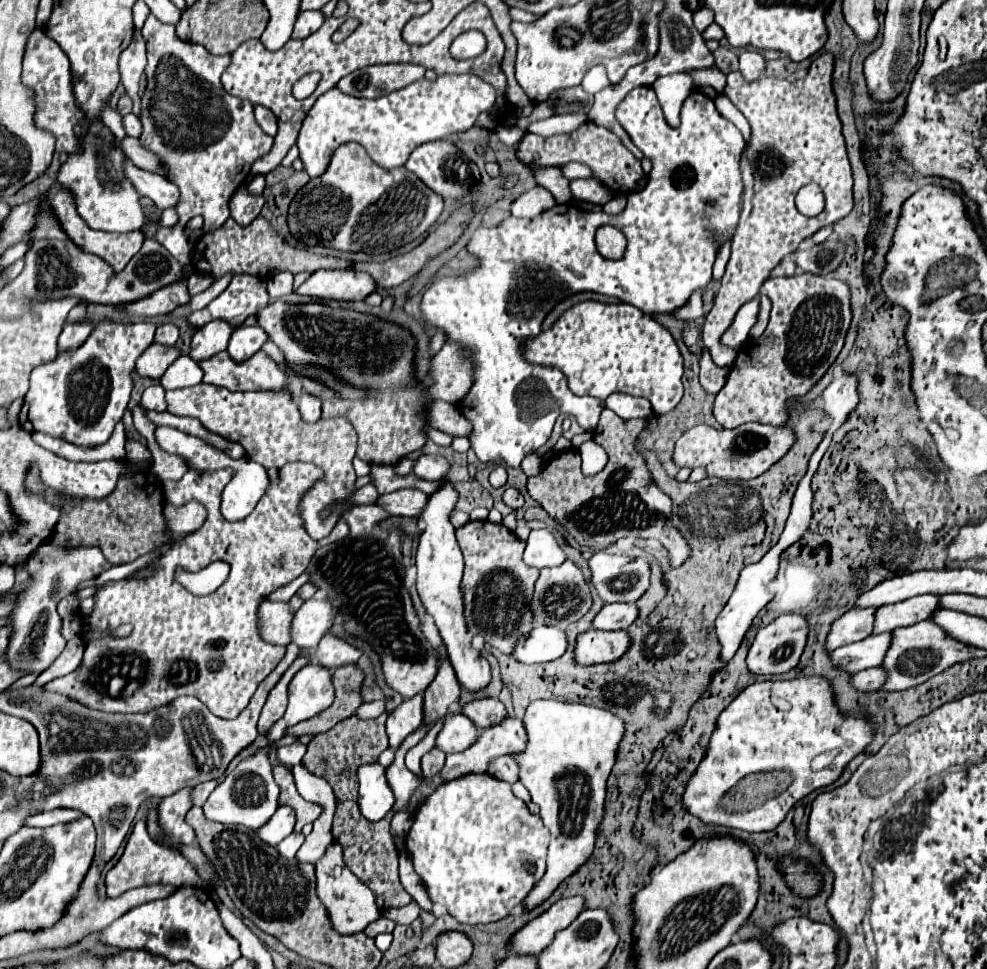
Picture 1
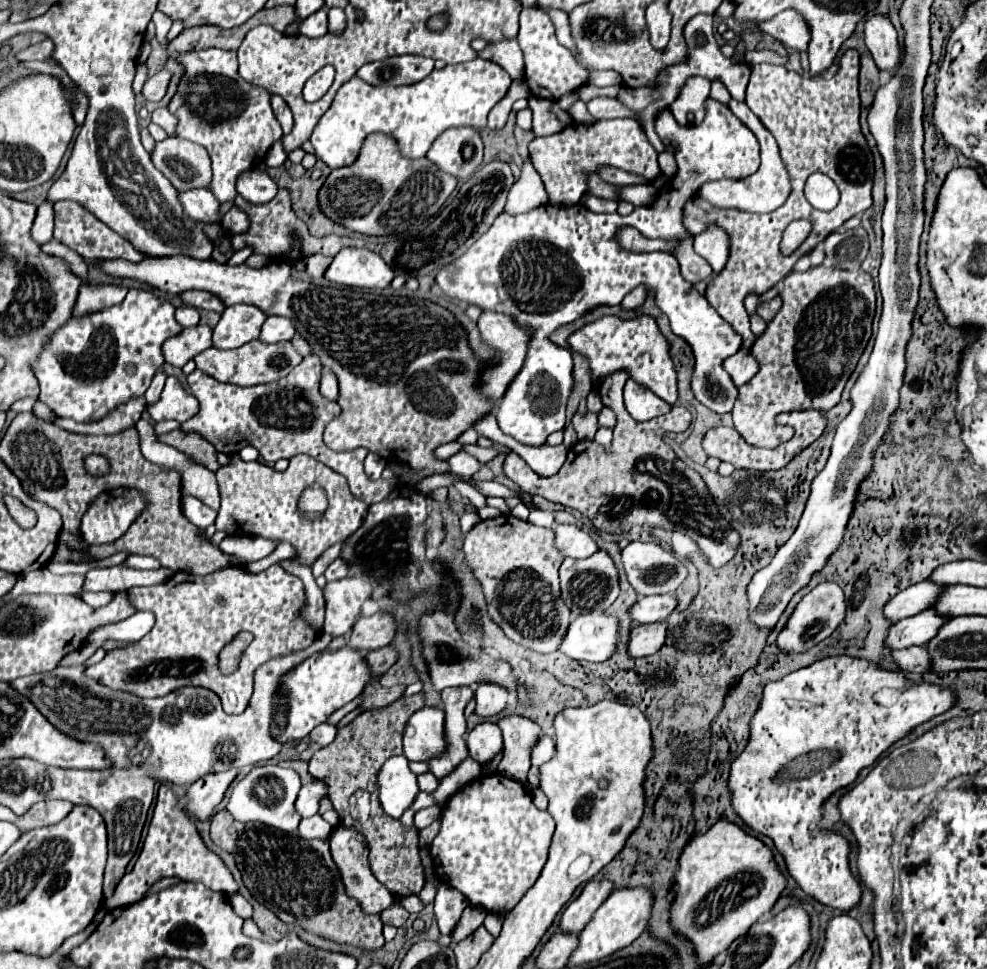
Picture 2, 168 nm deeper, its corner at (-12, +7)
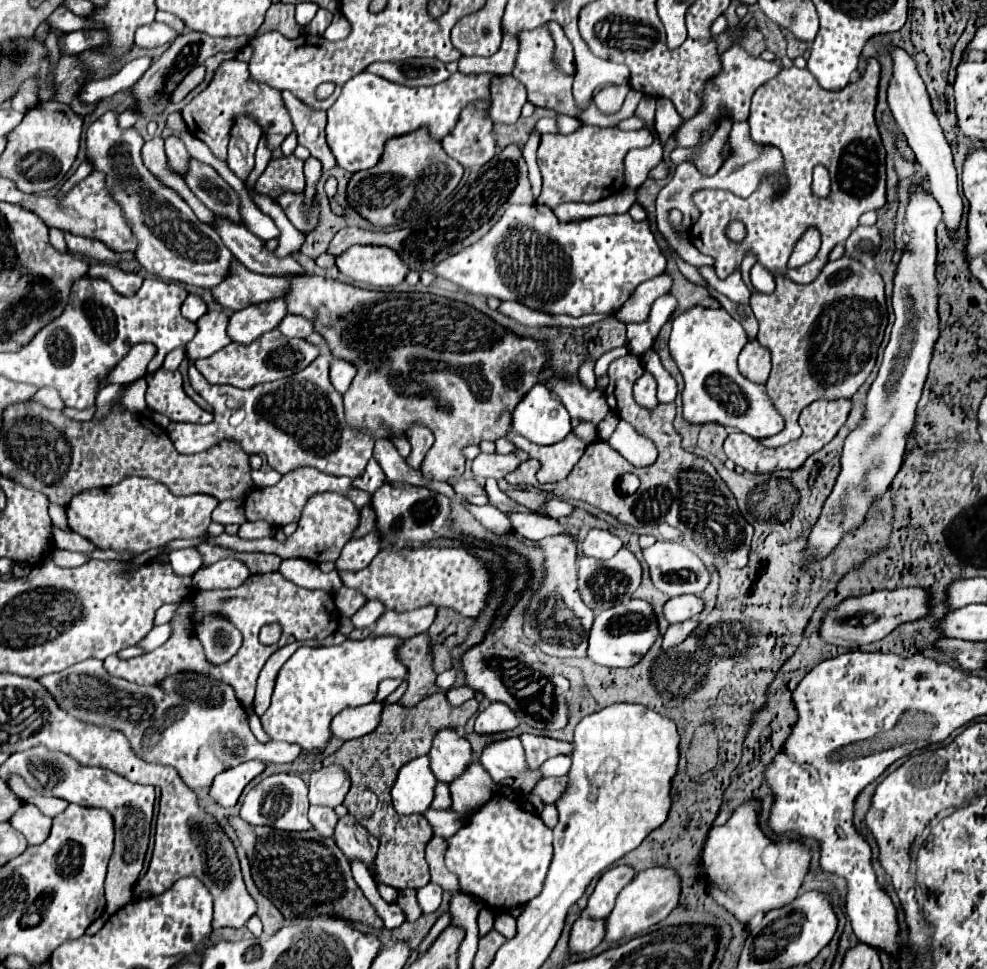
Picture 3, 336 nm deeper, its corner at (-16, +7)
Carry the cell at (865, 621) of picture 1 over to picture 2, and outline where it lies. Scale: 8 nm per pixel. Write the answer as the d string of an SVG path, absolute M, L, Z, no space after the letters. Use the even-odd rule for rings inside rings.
M920 582L920 584L912 584L904 590L900 590L896 596L892 596L884 608L882 608L882 616L890 622L896 624L902 618L914 616L918 612L922 612L924 608L930 608L936 600L940 592L940 586L934 582Z

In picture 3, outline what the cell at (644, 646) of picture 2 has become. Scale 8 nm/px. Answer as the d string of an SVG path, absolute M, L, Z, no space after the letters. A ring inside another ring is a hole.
M698 618L680 622L680 624L672 624L672 626L668 628L668 632L662 636L662 648L666 650L666 648L672 648L672 646L682 644L698 626L700 626L700 620L698 620Z

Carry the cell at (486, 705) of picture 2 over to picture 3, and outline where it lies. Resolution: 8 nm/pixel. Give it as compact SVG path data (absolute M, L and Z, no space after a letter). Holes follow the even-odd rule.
M492 702L486 710L482 710L476 718L476 734L498 734L514 730L520 724L516 714L506 704Z

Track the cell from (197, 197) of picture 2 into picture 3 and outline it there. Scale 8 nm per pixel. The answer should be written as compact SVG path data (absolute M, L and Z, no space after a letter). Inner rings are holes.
M216 216L216 232L232 254L252 272L272 276L304 276L306 270L292 256L278 258L266 250L264 240L254 236L246 226L238 226L226 218Z

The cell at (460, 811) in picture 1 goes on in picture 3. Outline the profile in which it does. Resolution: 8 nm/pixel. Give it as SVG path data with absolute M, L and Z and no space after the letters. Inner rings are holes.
M494 796L484 804L470 822L452 838L448 838L446 866L458 874L460 888L488 902L496 912L536 898L544 888L544 878L552 860L552 830L544 826L538 814L520 808L518 800Z

